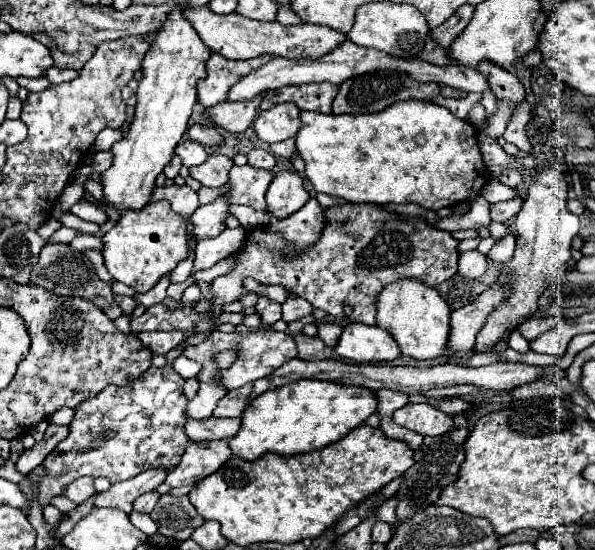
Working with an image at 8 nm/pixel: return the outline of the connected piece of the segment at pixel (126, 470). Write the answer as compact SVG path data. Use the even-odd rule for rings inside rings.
M170 364L164 368L152 366L132 386L106 386L106 390L102 390L96 398L88 398L76 408L70 424L70 436L62 440L42 462L46 478L32 482L24 476L18 484L28 506L32 500L38 500L38 504L46 508L52 498L62 496L64 488L80 476L106 476L114 484L130 480L152 468L174 470L188 442L184 432L186 402L184 378L176 374Z

